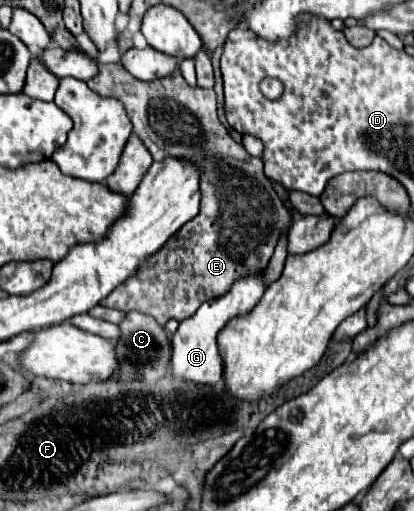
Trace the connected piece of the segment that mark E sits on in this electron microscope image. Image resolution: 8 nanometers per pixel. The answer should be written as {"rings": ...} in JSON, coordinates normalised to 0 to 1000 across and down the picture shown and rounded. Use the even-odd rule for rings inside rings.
{"rings":[[[205,63],[181,74],[237,127],[239,143],[210,159],[215,174],[249,190],[297,198],[316,241],[326,241],[321,260],[360,292],[370,315],[389,315],[394,307],[447,311],[471,319],[486,342],[481,421],[461,429],[461,440],[442,440],[442,448],[345,519],[331,542],[316,542],[307,558],[287,558],[287,566],[268,569],[249,597],[297,613],[355,613],[389,636],[408,624],[442,628],[461,620],[486,593],[548,573],[568,550],[630,534],[659,503],[669,472],[698,452],[708,425],[659,358],[640,346],[635,315],[606,307],[529,237],[524,186],[514,174],[457,170],[432,131],[394,155],[336,159],[292,131],[285,78],[244,102]]]}

